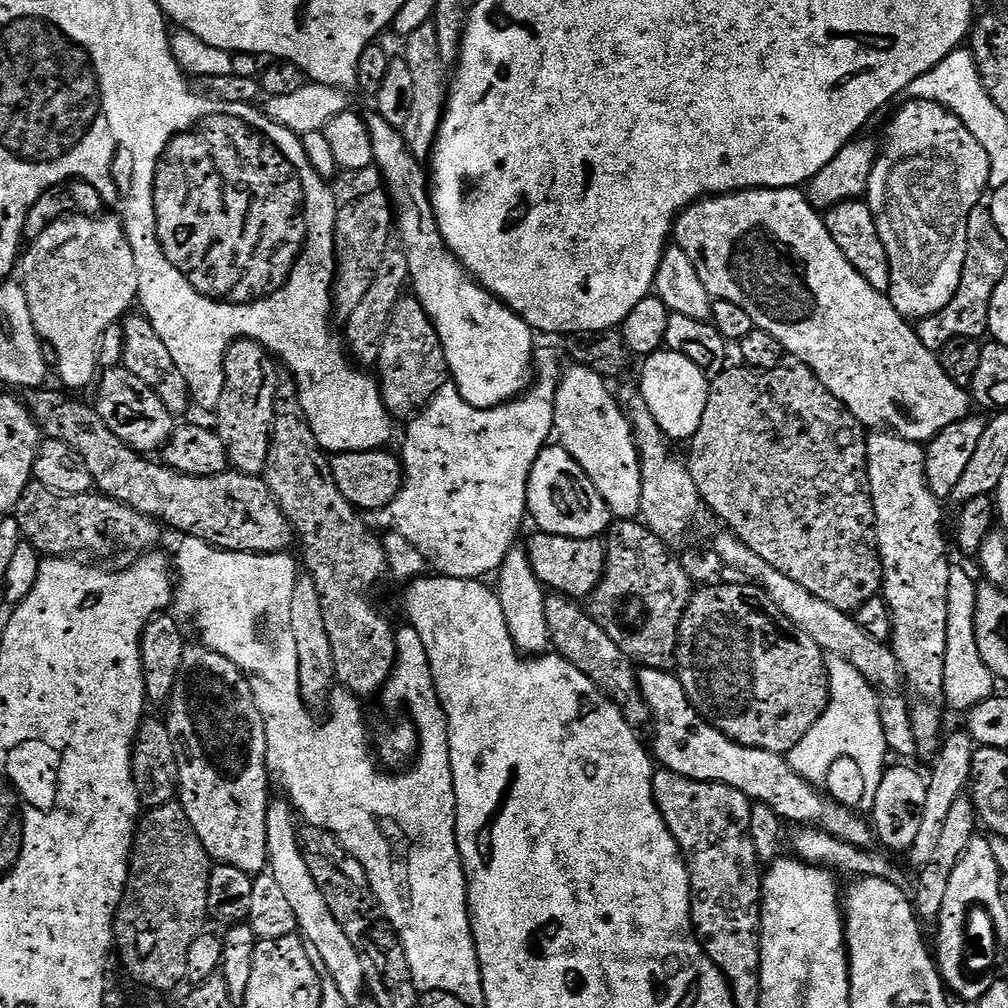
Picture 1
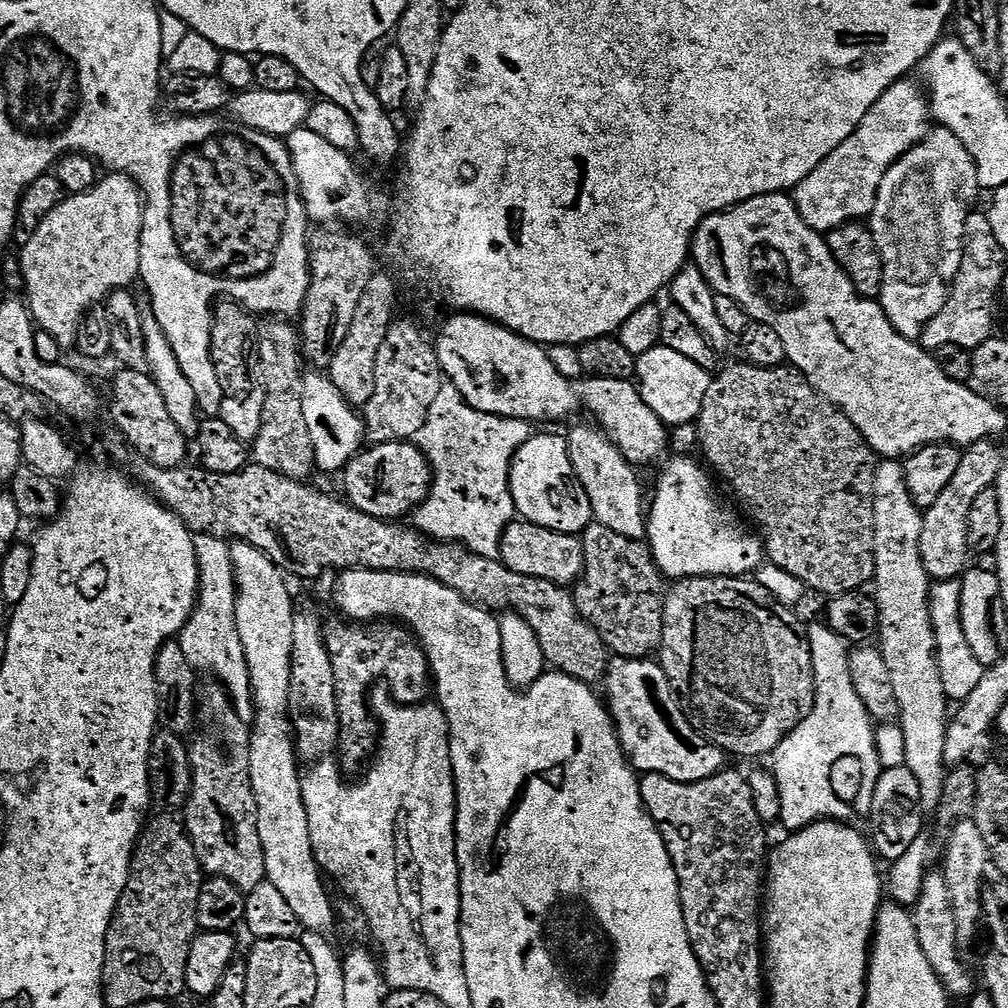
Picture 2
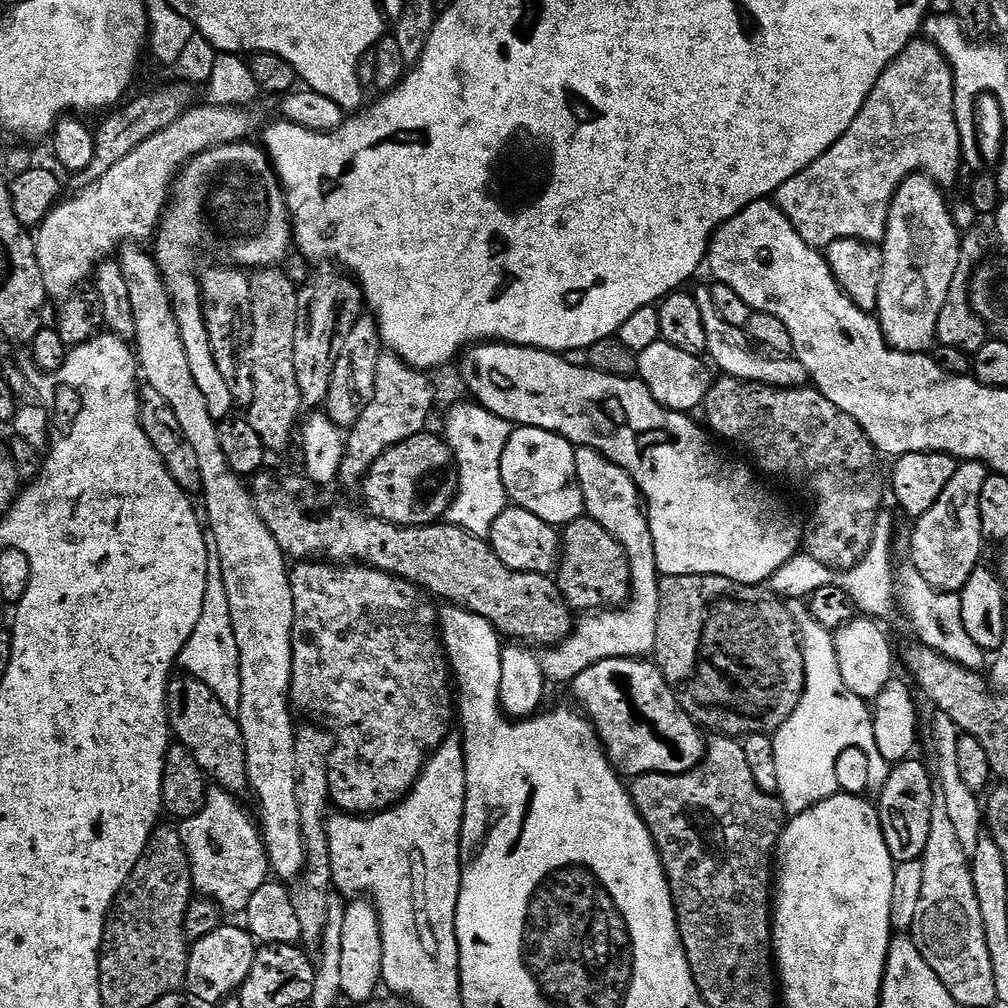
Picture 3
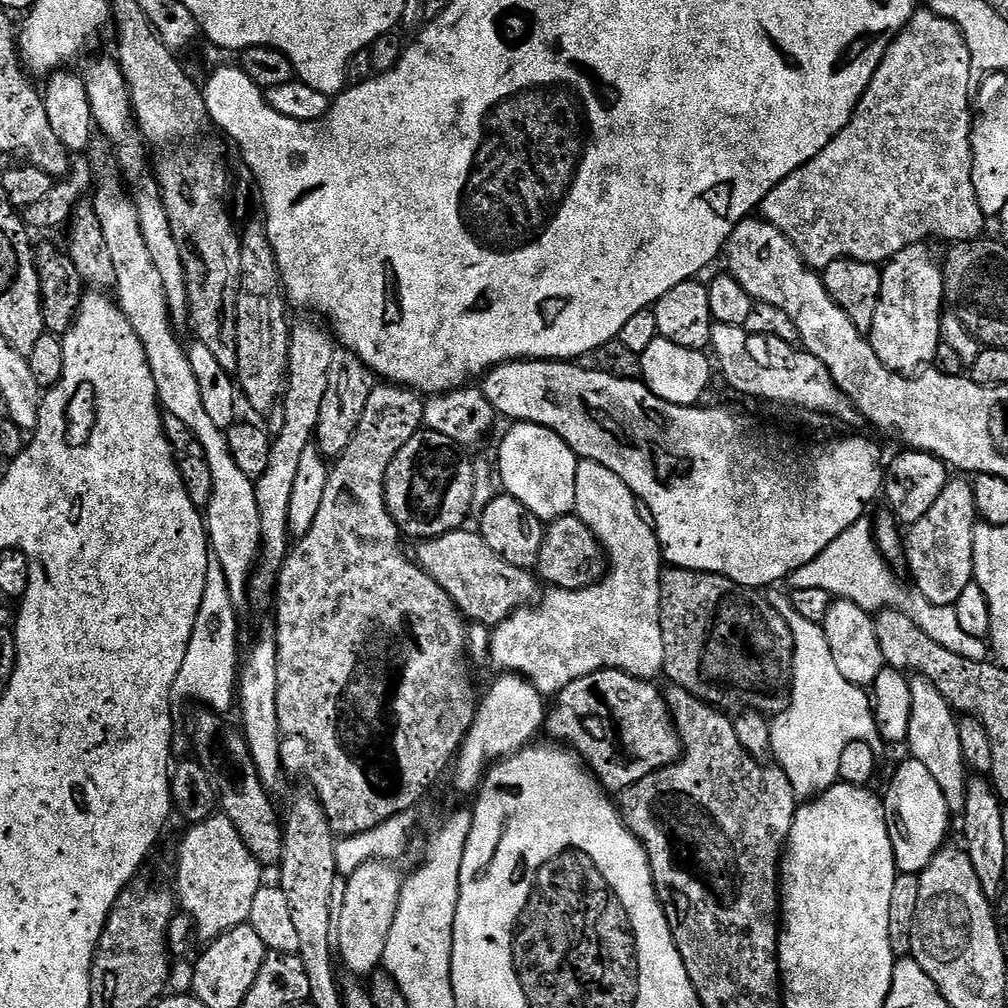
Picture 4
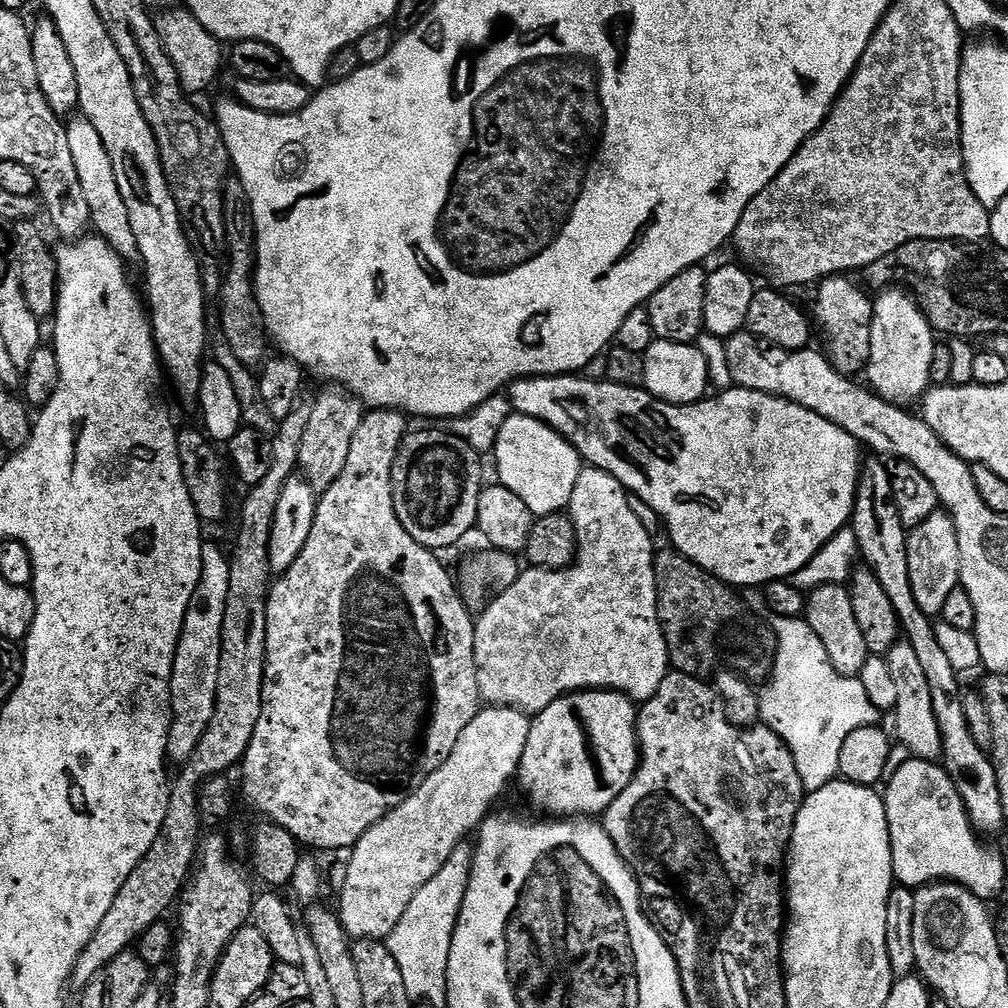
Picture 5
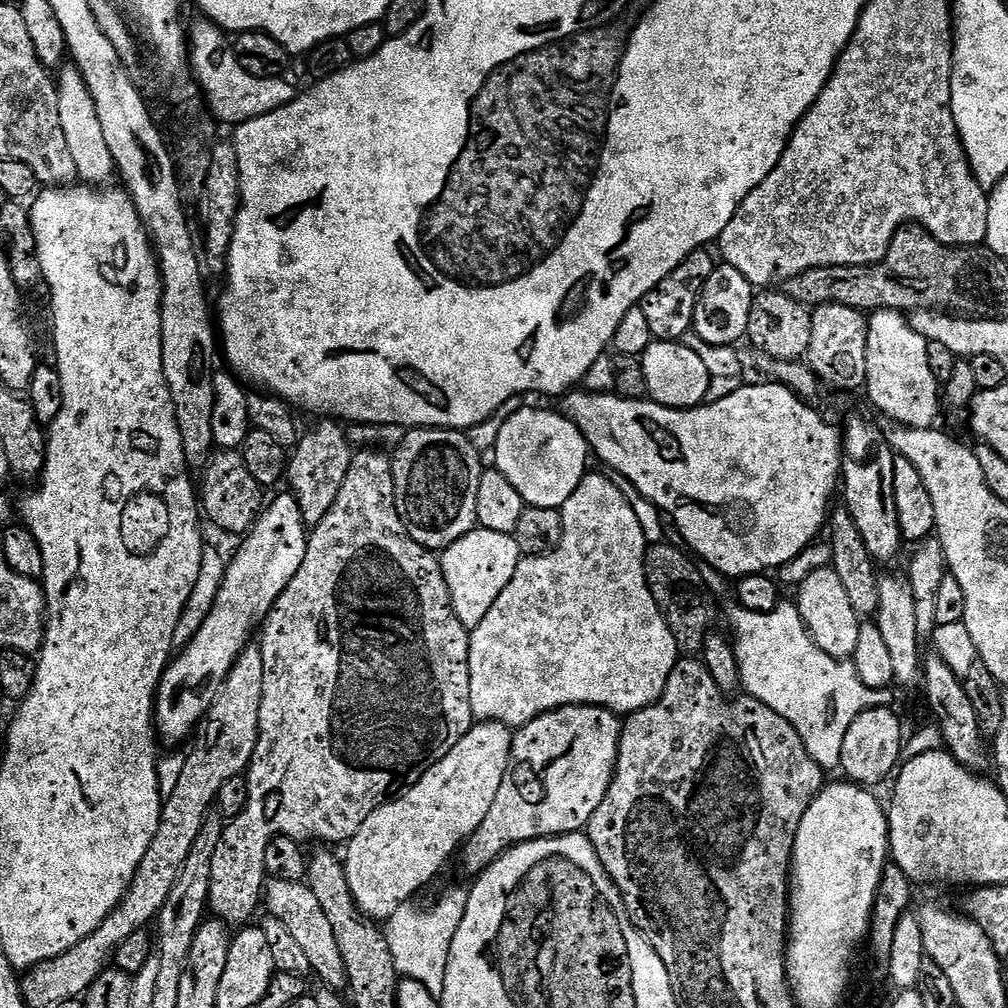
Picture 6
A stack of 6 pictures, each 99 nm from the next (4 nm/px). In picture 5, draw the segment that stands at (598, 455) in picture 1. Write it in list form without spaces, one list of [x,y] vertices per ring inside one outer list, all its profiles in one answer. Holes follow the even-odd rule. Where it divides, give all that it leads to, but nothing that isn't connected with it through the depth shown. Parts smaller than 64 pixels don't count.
[[[584,466],[580,469],[578,486],[574,486],[574,494],[570,505],[570,515],[576,523],[578,551],[571,568],[538,568],[529,567],[529,572],[521,571],[513,584],[507,585],[500,597],[489,599],[482,615],[476,620],[476,637],[474,638],[474,654],[478,670],[478,690],[481,701],[489,705],[508,705],[521,709],[527,714],[535,714],[546,710],[550,702],[571,692],[582,692],[589,688],[613,688],[616,692],[625,692],[637,702],[643,702],[655,696],[658,686],[667,678],[670,671],[668,658],[668,639],[664,636],[664,627],[660,624],[660,612],[656,608],[656,558],[652,548],[652,536],[646,525],[640,521],[638,513],[632,509],[633,501],[623,484],[619,484],[612,475],[601,468]]]

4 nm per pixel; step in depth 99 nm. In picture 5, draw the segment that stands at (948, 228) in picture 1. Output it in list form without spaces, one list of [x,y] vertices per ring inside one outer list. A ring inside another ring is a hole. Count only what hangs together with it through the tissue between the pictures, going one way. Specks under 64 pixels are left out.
[[[881,291],[872,305],[870,358],[866,369],[871,391],[889,404],[912,406],[915,400],[917,403],[933,383],[931,359],[937,343],[934,329],[924,311],[907,291]]]

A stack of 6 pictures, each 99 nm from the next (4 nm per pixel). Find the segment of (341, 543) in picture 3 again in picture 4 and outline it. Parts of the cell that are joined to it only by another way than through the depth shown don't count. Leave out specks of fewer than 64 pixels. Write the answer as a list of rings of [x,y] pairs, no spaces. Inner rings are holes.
[[[467,527],[458,528],[441,536],[421,539],[414,551],[414,559],[420,568],[432,578],[455,601],[457,608],[469,621],[485,626],[501,624],[510,614],[529,607],[537,599],[538,580],[527,568],[519,568],[506,558],[494,554],[480,537],[479,531],[468,532]]]

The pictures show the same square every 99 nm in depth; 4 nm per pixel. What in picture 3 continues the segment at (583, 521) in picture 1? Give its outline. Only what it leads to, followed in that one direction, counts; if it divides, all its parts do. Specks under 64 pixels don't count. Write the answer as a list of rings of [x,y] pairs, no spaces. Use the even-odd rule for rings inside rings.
[[[513,427],[506,450],[502,450],[502,482],[515,507],[538,514],[538,518],[547,524],[563,526],[585,515],[576,473],[576,448],[569,440],[550,430]]]

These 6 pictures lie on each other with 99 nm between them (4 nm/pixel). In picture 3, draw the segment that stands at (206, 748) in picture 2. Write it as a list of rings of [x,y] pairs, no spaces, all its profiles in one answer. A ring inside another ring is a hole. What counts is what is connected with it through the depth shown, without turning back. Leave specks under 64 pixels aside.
[[[223,790],[209,791],[202,810],[198,810],[196,816],[183,821],[179,825],[179,829],[184,849],[188,855],[188,865],[192,871],[193,889],[203,899],[212,901],[217,908],[225,913],[240,912],[240,914],[244,914],[247,913],[250,906],[250,898],[254,898],[254,894],[258,894],[262,885],[269,883],[270,865],[268,852],[264,849],[264,838],[259,827],[254,823],[253,817],[251,820],[247,810],[236,800],[239,799],[233,793]]]

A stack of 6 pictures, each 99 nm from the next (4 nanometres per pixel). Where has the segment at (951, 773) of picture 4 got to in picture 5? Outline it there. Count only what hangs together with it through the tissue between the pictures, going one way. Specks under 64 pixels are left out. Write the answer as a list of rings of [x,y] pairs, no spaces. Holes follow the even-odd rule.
[[[907,640],[897,641],[888,652],[886,659],[898,691],[894,715],[896,715],[896,730],[899,738],[911,750],[909,753],[917,759],[939,761],[943,757],[944,750],[941,726],[937,719],[937,711],[934,710],[930,682],[926,679],[926,673],[923,671],[922,662],[919,661],[914,646]]]

